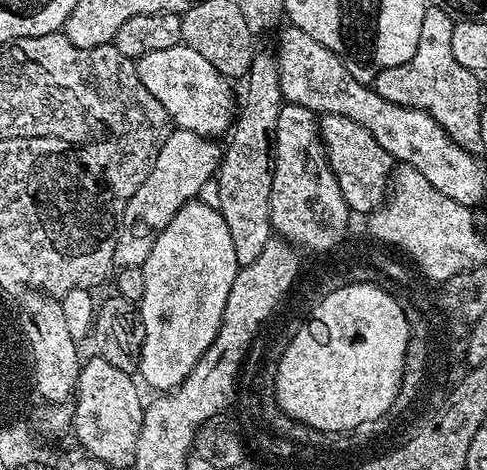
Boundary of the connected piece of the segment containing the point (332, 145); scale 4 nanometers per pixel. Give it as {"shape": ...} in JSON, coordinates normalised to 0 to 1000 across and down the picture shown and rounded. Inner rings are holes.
{"shape":[[[661,243],[653,251],[655,294],[663,298],[663,317],[671,323],[671,345],[692,381],[692,398],[700,398],[700,415],[708,415],[708,432],[723,455],[760,457],[795,426],[807,336],[741,270],[741,262],[725,262],[708,245]]]}

